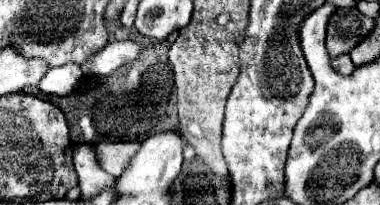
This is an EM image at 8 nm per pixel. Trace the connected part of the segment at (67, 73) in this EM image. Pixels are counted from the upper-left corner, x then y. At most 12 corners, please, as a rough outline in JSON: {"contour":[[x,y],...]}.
{"contour":[[78,65],[48,69],[38,89],[46,95],[68,95],[80,83]]}

